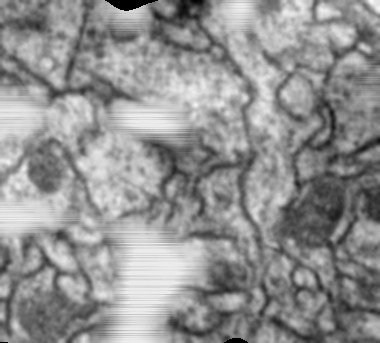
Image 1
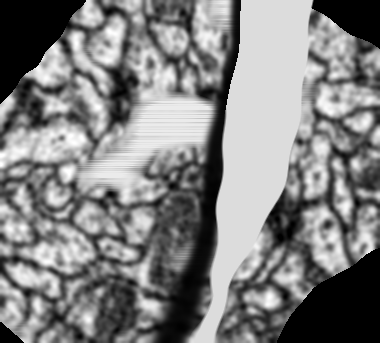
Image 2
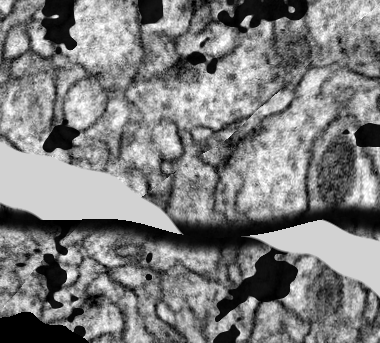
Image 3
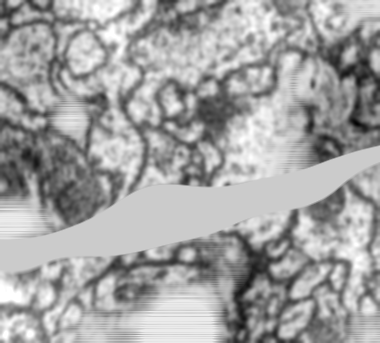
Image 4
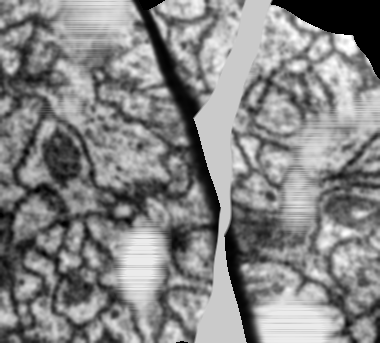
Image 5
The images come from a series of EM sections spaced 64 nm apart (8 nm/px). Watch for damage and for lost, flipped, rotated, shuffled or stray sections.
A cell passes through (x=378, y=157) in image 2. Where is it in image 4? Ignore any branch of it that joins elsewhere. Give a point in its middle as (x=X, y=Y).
(x=295, y=317)

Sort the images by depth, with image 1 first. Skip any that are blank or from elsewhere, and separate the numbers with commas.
1, 4, 3, 5, 2

